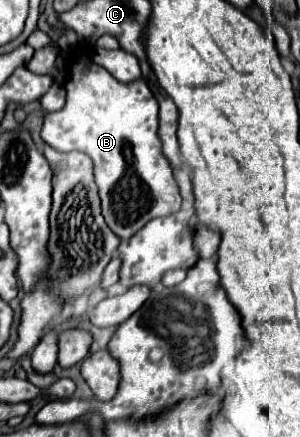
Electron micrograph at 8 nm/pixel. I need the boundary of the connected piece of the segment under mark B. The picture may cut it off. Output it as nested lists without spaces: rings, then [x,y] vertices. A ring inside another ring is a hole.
[[[79,51],[65,55],[65,67],[69,75],[65,89],[53,83],[41,97],[41,107],[53,111],[45,115],[41,135],[57,151],[81,151],[91,157],[103,217],[109,229],[119,239],[129,239],[149,219],[177,213],[181,209],[181,193],[161,153],[157,135],[159,105],[147,83],[143,79],[121,83],[105,67],[93,63],[89,55]]]

